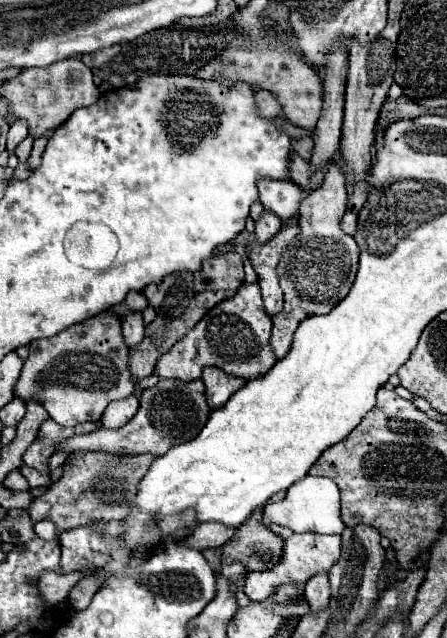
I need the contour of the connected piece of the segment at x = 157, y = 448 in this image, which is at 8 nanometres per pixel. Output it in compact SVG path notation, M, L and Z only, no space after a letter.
M160 378L160 382L156 386L146 388L142 392L140 408L138 408L136 416L128 424L124 424L118 430L98 428L96 432L86 434L86 436L72 436L72 438L64 440L56 448L56 452L64 450L68 454L74 454L74 452L80 452L80 450L82 452L104 450L108 454L128 454L128 456L156 454L156 456L162 456L172 446L196 438L198 432L204 428L204 424L208 420L208 414L210 414L210 408L206 406L202 380L180 382L180 380Z

